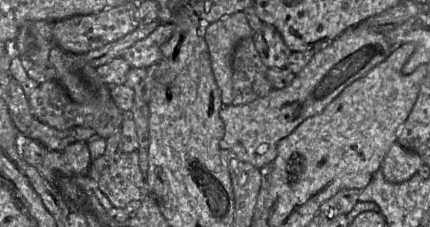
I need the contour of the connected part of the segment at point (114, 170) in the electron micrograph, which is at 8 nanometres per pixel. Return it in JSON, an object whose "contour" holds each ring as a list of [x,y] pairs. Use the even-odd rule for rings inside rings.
{"contour":[[[137,151],[122,153],[116,159],[110,159],[102,155],[91,161],[87,174],[96,182],[99,190],[109,199],[113,207],[124,209],[133,201],[142,201],[148,194],[146,180],[139,167]]]}

